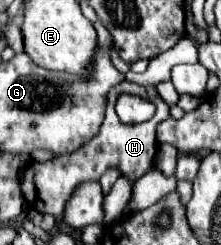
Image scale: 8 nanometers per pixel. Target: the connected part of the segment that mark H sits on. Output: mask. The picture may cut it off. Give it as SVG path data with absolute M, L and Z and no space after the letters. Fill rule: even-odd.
M124 80L119 86L112 88L107 95L107 105L105 120L101 124L99 134L95 136L95 140L89 140L87 144L83 144L83 148L75 150L73 154L61 154L55 156L53 160L47 162L33 162L25 174L21 176L21 188L25 186L33 186L33 208L39 212L47 212L53 214L57 220L63 220L63 208L67 204L67 200L71 198L71 192L75 192L75 188L81 182L91 182L91 180L99 180L101 174L105 170L116 167L122 175L127 176L131 180L137 180L147 172L147 168L154 166L155 155L157 152L157 142L155 142L155 126L161 120L169 118L169 104L163 102L163 98L159 96L159 92L155 88L145 88L139 86L135 82ZM121 92L129 92L129 94L139 94L139 96L149 96L149 100L157 106L157 112L151 120L141 122L141 124L123 124L117 114L115 114L115 104L117 96Z

